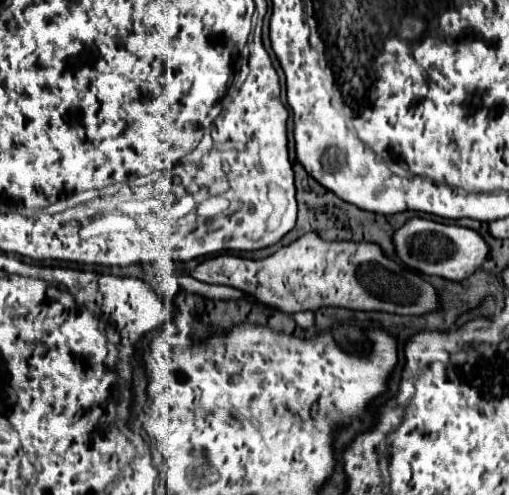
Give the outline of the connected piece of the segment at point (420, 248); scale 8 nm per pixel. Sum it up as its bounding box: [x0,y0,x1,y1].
[395,219,489,281]

